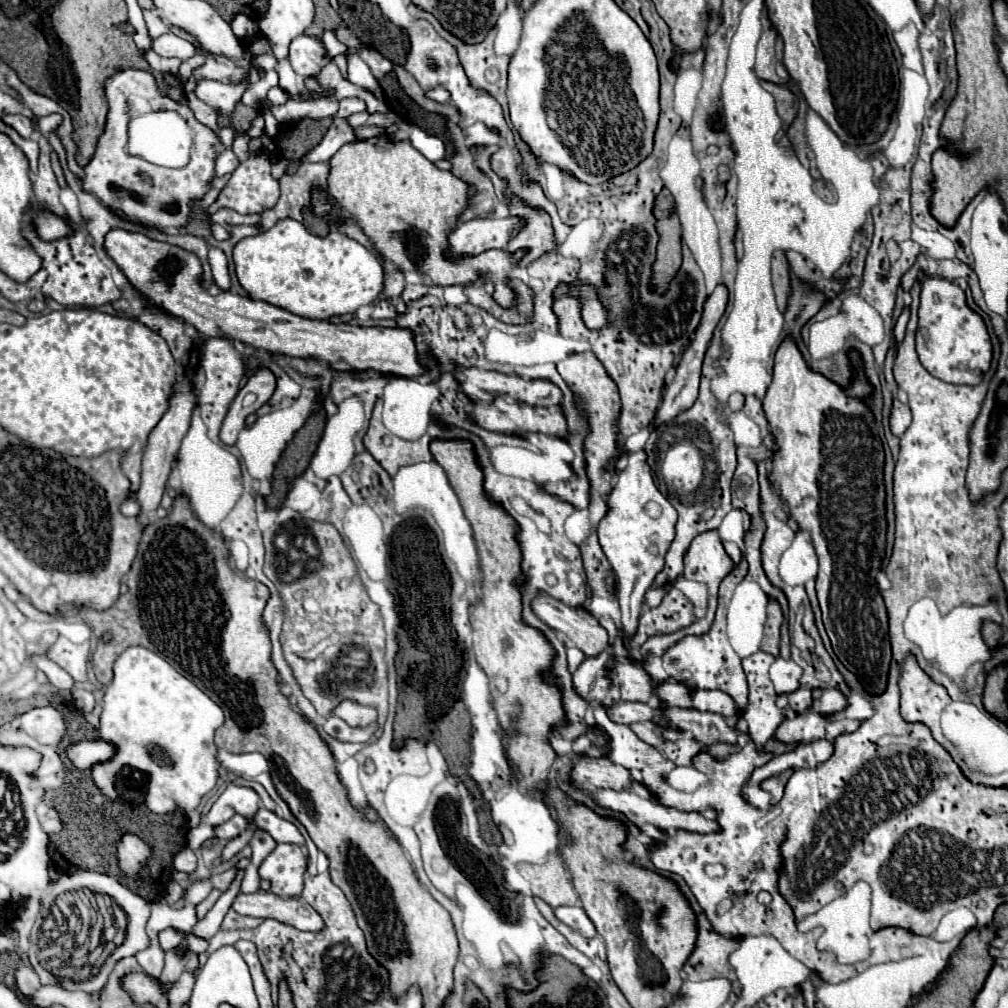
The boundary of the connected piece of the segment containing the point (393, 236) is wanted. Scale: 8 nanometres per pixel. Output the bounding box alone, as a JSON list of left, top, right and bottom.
[329,134,523,308]

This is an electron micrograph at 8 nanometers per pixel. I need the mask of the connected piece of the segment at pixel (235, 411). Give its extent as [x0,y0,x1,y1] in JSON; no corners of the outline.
[219,370,275,446]

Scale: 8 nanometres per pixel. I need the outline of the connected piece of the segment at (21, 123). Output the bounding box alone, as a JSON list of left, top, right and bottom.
[3,114,33,138]

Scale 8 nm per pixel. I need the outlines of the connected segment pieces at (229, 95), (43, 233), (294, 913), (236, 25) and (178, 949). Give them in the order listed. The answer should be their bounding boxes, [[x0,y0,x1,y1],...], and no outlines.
[[195,70,259,118],[33,212,71,240],[231,892,323,932],[231,14,253,38],[157,938,191,994]]

